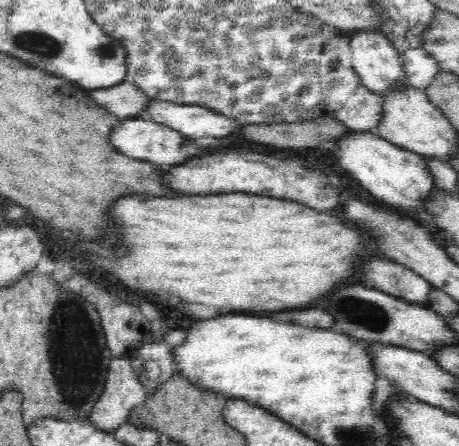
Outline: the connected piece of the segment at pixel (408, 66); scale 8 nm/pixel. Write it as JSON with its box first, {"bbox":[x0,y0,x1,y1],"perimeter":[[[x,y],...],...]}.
{"bbox":[398,48,440,89],"perimeter":[[[423,48],[407,49],[399,52],[398,55],[407,83],[413,87],[425,89],[429,81],[433,81],[435,73],[440,70],[437,60],[427,56]]]}

